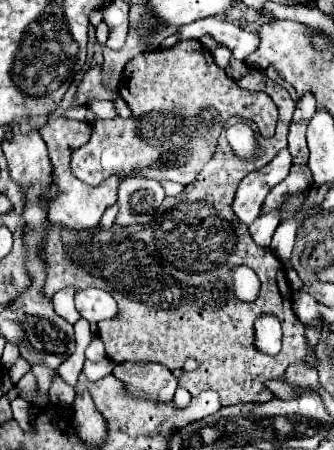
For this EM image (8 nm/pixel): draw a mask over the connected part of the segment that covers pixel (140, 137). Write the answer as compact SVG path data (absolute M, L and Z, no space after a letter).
M184 40L168 50L156 50L134 56L122 72L118 94L130 106L132 116L116 116L112 120L90 122L90 140L72 154L72 174L90 186L102 184L108 176L118 176L120 180L124 180L132 174L154 178L158 182L172 180L186 186L200 174L204 164L214 156L216 140L222 132L224 122L230 116L254 118L264 138L274 136L278 122L278 108L276 104L272 104L272 98L266 92L250 92L240 88L236 80L232 80L226 74L226 70L214 64L212 54L198 40Z

